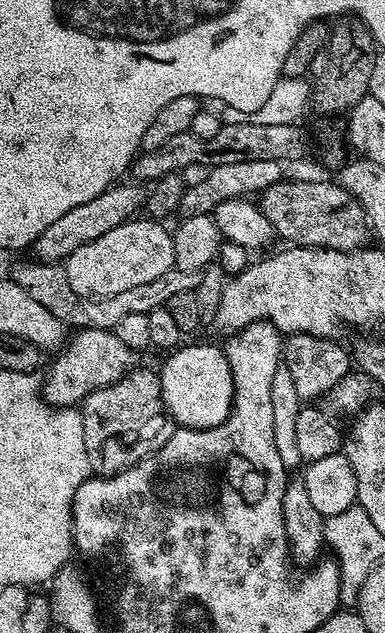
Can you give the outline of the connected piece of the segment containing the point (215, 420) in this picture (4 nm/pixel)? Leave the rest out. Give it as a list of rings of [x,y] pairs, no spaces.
[[[182,344],[172,350],[169,357],[159,368],[161,379],[161,398],[165,411],[182,429],[210,429],[219,427],[229,417],[233,406],[233,380],[231,379],[231,363],[227,363],[224,348],[218,345],[188,345]]]

